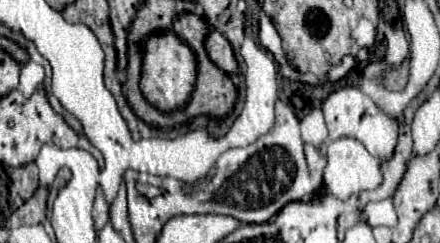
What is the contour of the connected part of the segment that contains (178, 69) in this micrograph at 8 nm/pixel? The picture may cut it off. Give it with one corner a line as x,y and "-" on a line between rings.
171,28
147,36
139,82
143,98
161,112
173,112
177,106
183,106
183,102
187,102
187,94
191,94
191,86
195,84
195,66
193,50

